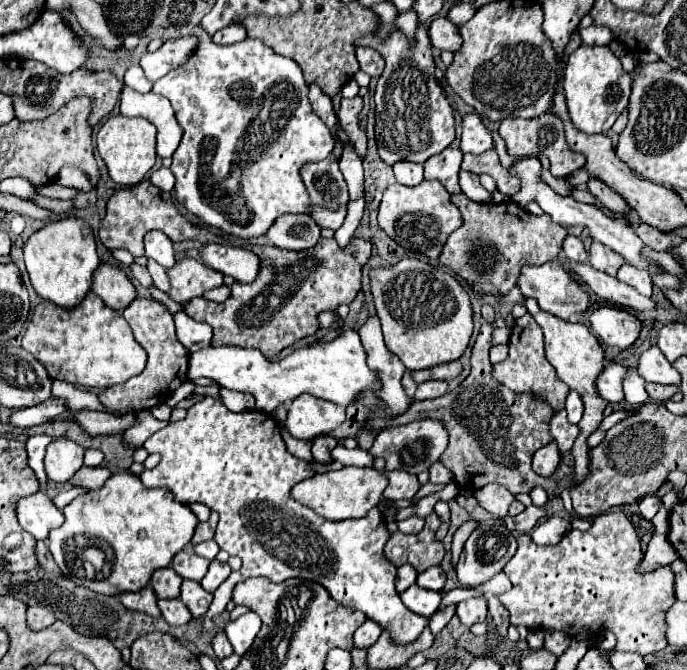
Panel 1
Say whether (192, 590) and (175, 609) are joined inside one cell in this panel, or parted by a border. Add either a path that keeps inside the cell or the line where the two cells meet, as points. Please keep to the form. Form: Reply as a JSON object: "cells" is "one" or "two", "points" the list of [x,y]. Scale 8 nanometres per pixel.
{"cells":"two","points":[[180,597],[180,600],[182,600],[182,602],[186,604],[188,610],[190,610],[190,612],[192,613],[193,619]]}

